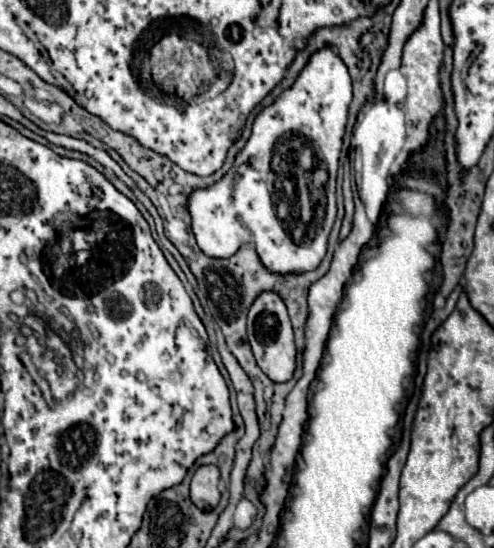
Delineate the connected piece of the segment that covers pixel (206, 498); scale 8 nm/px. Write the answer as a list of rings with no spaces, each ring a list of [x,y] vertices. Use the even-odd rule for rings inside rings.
[[[214,464],[200,466],[190,482],[190,500],[200,508],[200,510],[212,510],[220,502],[220,470]]]

